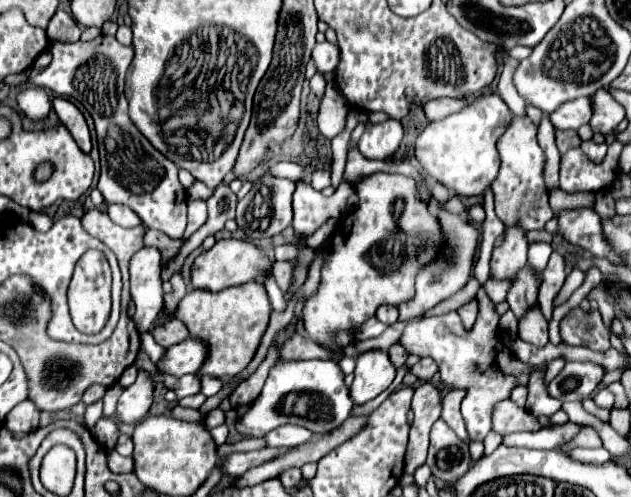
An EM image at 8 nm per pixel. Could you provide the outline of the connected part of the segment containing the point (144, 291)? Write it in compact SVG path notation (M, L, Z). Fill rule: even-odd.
M144 246L140 252L136 252L130 260L130 290L132 300L136 302L136 314L132 316L138 332L148 332L152 328L152 322L156 320L160 308L162 308L162 280L160 280L160 250L156 246Z

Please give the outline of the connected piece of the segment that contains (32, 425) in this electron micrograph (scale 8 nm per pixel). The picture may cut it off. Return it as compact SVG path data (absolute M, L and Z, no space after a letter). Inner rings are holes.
M24 400L6 416L6 428L12 432L32 432L38 428L38 416L40 410L30 400Z

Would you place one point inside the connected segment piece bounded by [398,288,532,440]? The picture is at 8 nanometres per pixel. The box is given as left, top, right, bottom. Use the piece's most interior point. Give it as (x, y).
(477, 361)

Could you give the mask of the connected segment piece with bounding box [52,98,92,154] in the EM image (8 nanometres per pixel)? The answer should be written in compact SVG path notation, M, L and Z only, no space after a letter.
M54 98L52 100L52 106L60 118L60 122L64 122L68 126L68 130L72 132L78 148L84 152L84 154L90 154L92 149L92 141L90 136L90 130L88 130L88 124L84 120L84 114L66 98Z

